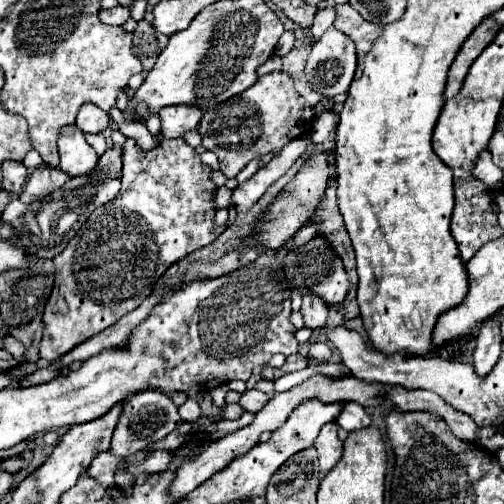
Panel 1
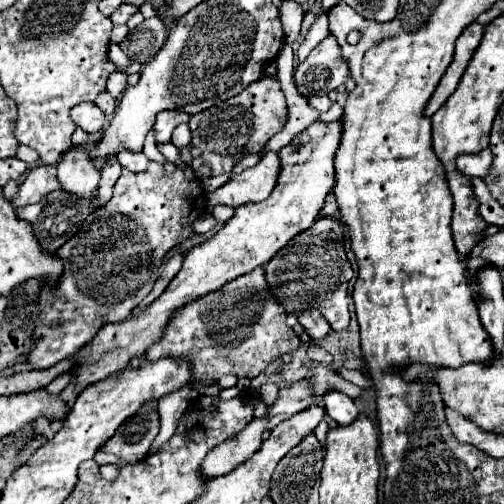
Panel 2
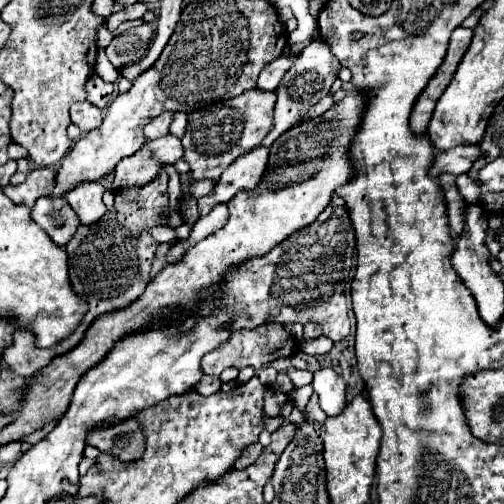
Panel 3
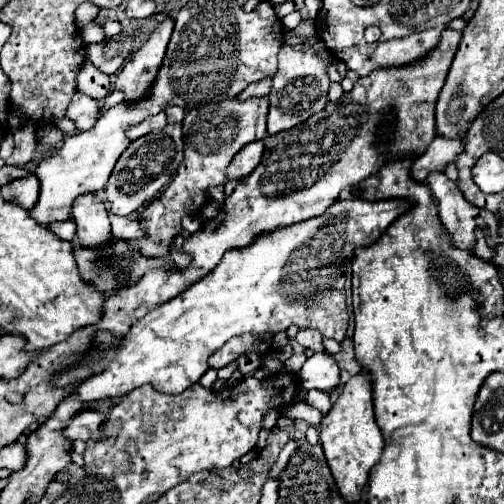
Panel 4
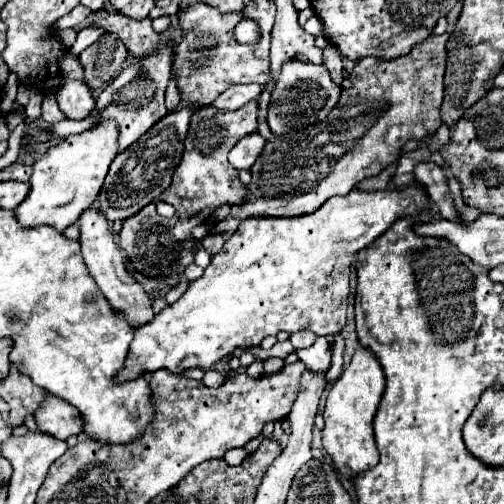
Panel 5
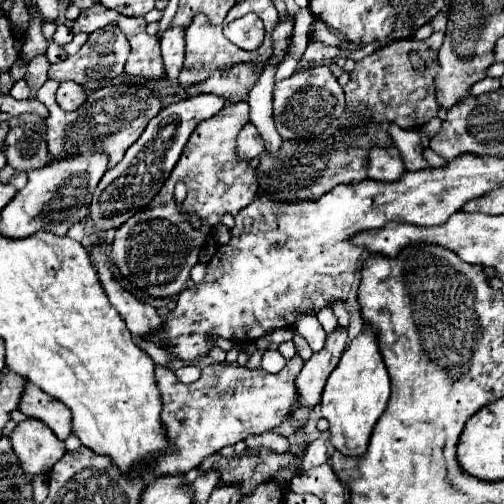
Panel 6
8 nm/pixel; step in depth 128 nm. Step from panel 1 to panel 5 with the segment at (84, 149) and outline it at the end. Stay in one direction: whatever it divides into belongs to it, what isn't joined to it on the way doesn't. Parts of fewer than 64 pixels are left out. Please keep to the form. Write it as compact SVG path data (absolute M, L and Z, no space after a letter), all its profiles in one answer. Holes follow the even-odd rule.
M92 204L90 208L86 208L86 212L82 212L80 220L80 246L82 246L82 258L84 264L88 268L88 272L92 274L92 278L96 280L96 284L100 286L102 294L108 298L108 302L124 316L124 320L132 326L138 328L146 322L150 322L154 318L154 310L152 310L152 300L150 296L144 292L144 288L134 280L134 276L128 272L126 268L126 258L120 250L120 246L114 240L114 232L108 228L108 220L102 216L102 212Z

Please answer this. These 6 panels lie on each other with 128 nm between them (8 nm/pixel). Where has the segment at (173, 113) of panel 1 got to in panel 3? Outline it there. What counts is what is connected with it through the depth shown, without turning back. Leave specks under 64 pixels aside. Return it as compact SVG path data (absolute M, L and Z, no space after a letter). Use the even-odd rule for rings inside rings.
M160 114L158 118L154 118L146 128L144 128L144 134L148 140L156 140L160 136L166 136L168 134L168 128L170 128L170 122L172 122L172 114Z

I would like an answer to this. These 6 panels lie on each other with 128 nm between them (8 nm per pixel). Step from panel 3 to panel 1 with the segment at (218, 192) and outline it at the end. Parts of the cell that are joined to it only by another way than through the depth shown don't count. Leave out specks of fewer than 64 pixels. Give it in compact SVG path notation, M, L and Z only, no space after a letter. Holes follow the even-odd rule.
M310 136L292 140L278 156L274 156L264 168L260 168L248 182L238 186L232 192L232 202L234 202L236 210L248 212L260 200L260 196L270 188L270 184L274 184L306 152L310 142L312 142Z

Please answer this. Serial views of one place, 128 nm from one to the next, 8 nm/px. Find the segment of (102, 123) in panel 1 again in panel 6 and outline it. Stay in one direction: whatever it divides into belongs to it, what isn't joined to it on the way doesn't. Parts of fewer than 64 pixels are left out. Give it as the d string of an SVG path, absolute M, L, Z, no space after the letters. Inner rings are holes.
M72 82L60 84L60 88L56 92L56 102L60 104L62 110L68 110L68 112L80 108L86 102L86 98L88 98L86 90L80 88L80 84L72 84Z

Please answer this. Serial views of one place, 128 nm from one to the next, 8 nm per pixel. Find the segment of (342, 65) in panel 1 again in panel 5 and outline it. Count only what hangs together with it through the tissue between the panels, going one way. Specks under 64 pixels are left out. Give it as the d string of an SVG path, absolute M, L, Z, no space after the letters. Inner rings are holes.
M298 58L286 60L282 64L282 72L274 80L274 88L270 96L270 106L268 106L270 130L276 136L280 136L280 134L288 134L290 130L304 128L310 122L324 120L330 114L330 110L338 104L340 92L342 88L332 82L326 66L316 66L310 62L302 62Z

